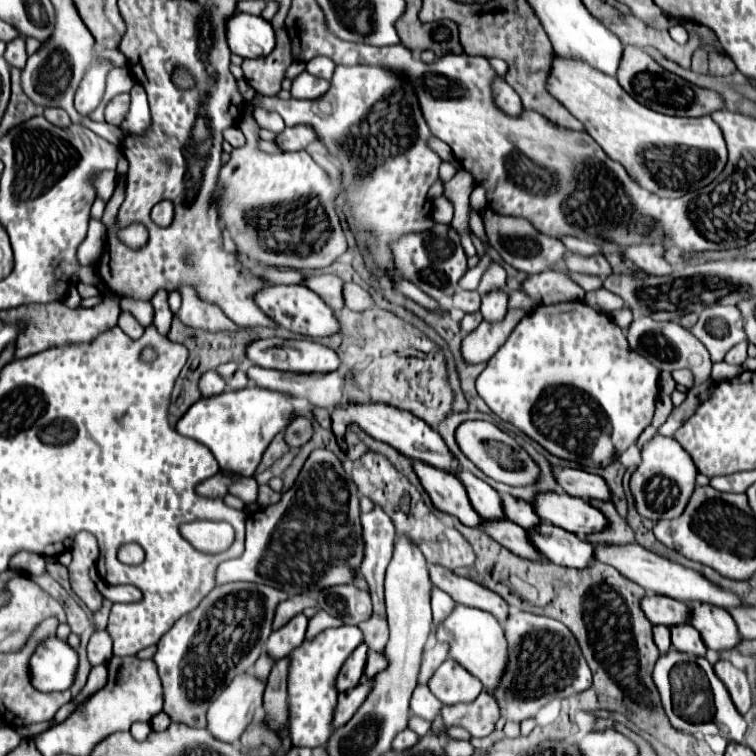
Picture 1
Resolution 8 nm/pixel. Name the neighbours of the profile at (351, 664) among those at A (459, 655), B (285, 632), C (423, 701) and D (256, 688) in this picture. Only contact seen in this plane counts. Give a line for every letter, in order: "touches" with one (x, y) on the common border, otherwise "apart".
A: apart
B: apart
C: apart
D: apart

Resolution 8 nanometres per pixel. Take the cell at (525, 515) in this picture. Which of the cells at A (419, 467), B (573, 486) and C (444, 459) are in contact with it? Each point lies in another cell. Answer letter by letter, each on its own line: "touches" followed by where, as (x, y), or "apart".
A: apart
B: apart
C: apart

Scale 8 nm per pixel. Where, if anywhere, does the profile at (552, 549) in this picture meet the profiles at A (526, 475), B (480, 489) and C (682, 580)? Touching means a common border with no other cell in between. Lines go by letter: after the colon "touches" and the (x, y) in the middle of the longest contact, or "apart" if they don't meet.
A: apart
B: apart
C: touches (592, 551)

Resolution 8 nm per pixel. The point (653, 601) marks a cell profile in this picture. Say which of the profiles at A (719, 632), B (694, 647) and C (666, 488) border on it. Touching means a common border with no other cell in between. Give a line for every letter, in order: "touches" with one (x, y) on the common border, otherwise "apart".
A: touches (689, 613)
B: touches (679, 624)
C: apart

